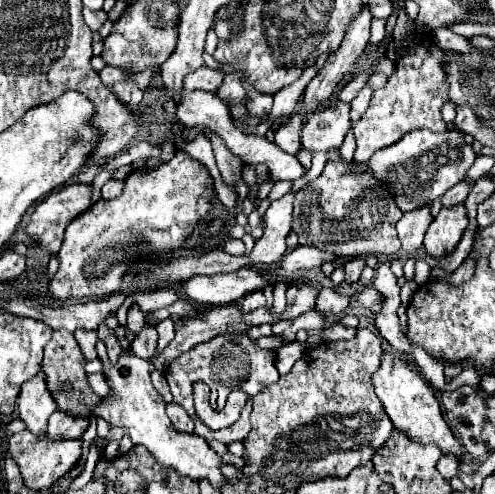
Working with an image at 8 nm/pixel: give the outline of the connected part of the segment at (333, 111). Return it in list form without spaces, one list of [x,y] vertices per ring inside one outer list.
[[[336,102],[314,112],[302,128],[302,146],[310,152],[338,148],[350,128],[350,104]]]

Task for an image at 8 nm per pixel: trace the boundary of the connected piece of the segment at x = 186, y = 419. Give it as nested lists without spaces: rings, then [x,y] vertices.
[[[170,402],[170,404],[166,404],[166,412],[168,412],[174,428],[178,428],[178,432],[194,432],[194,422],[182,406]]]

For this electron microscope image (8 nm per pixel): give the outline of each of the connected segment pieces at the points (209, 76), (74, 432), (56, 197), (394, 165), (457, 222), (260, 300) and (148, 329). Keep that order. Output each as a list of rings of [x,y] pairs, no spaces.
[[[202,66],[202,68],[198,68],[196,72],[192,72],[192,74],[188,74],[184,78],[184,90],[208,90],[208,92],[214,92],[222,84],[222,78],[224,78],[224,72]]]
[[[54,412],[48,420],[46,436],[50,440],[64,440],[64,438],[80,438],[88,428],[88,418],[72,418],[66,412]]]
[[[72,182],[68,186],[62,186],[60,190],[54,190],[42,202],[38,202],[36,210],[32,212],[32,216],[26,224],[26,234],[30,236],[30,242],[44,246],[46,252],[58,252],[64,230],[70,224],[70,220],[74,220],[76,216],[86,212],[86,208],[90,208],[90,206],[92,206],[92,184]]]
[[[414,130],[398,140],[398,144],[390,144],[390,148],[380,148],[374,152],[374,156],[364,162],[364,166],[376,180],[386,184],[386,190],[394,196],[398,208],[402,212],[410,212],[430,204],[434,198],[458,184],[474,160],[476,154],[472,146],[464,142],[458,130],[446,130],[440,134],[430,130]]]
[[[464,204],[442,208],[426,230],[426,238],[424,238],[426,252],[434,258],[442,258],[450,254],[460,242],[466,226],[468,226],[468,216]]]
[[[254,292],[250,296],[244,296],[242,302],[240,302],[242,312],[252,312],[252,310],[256,310],[260,306],[266,306],[266,298],[262,296],[262,292]]]
[[[144,324],[144,328],[134,336],[130,348],[136,356],[140,358],[150,358],[156,350],[156,340],[158,340],[158,334],[156,334],[156,328],[152,324]]]

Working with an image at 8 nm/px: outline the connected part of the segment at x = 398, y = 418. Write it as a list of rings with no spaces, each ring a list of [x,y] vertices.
[[[384,354],[382,364],[374,372],[372,380],[374,380],[376,396],[380,398],[384,410],[390,416],[396,430],[406,434],[414,444],[434,444],[442,450],[442,456],[452,454],[452,456],[456,456],[458,462],[462,462],[462,458],[464,458],[462,444],[458,442],[458,438],[450,432],[448,424],[444,422],[434,388],[414,368],[408,368],[408,364],[404,364],[398,356]]]

